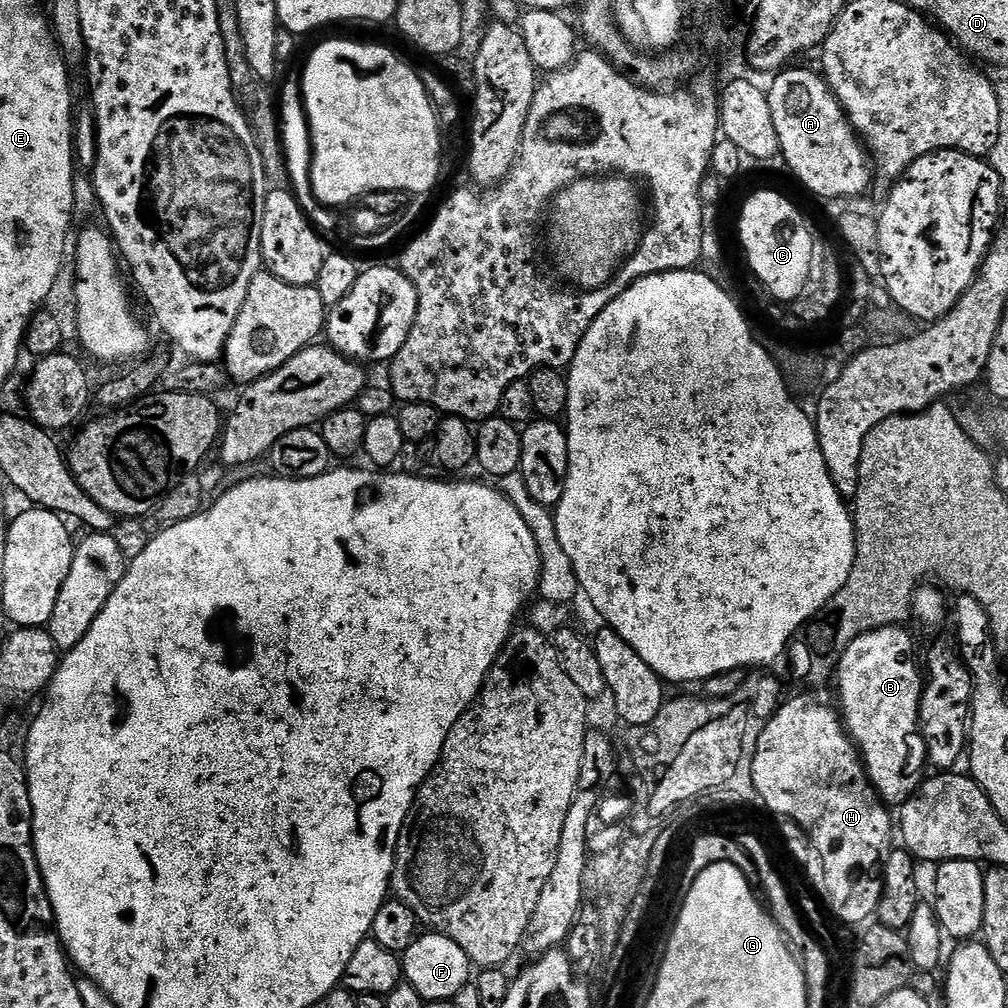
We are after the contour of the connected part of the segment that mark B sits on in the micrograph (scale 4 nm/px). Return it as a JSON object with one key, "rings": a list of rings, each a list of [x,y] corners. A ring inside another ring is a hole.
{"rings":[[[893,626],[891,628],[875,628],[866,634],[862,634],[858,638],[854,638],[854,642],[850,642],[850,646],[846,646],[846,650],[840,655],[838,671],[836,676],[836,684],[840,687],[840,700],[838,699],[838,711],[844,721],[844,726],[848,730],[849,736],[852,737],[853,744],[856,745],[860,759],[864,762],[864,770],[867,779],[872,781],[872,787],[875,788],[877,796],[884,801],[885,805],[903,806],[922,783],[922,777],[925,775],[924,768],[928,764],[928,748],[924,744],[924,740],[920,737],[920,697],[924,691],[925,681],[922,679],[922,668],[915,664],[916,660],[916,644],[912,641],[912,636],[907,632],[907,627]]]}

